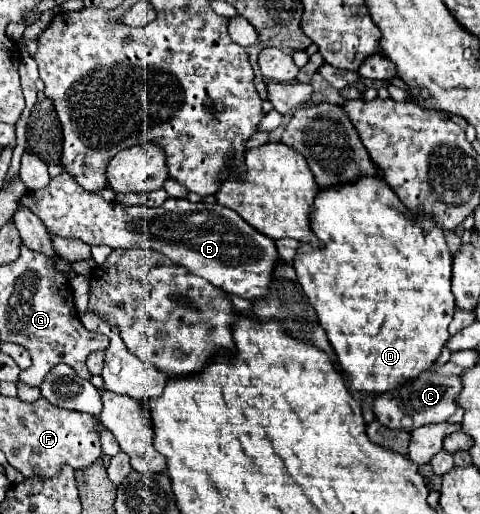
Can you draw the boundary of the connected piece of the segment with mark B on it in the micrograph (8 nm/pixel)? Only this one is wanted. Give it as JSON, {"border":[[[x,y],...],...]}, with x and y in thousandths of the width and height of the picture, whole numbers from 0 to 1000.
{"border":[[[135,331],[119,346],[106,346],[94,366],[48,377],[40,397],[65,405],[65,412],[73,412],[94,436],[98,451],[115,459],[160,463],[185,479],[315,482],[456,556],[473,572],[515,584],[556,576],[556,553],[565,553],[573,506],[585,506],[565,463],[540,455],[540,447],[469,401],[423,393],[402,397],[390,385],[348,385],[331,405],[219,393],[206,377],[173,370]]]}

